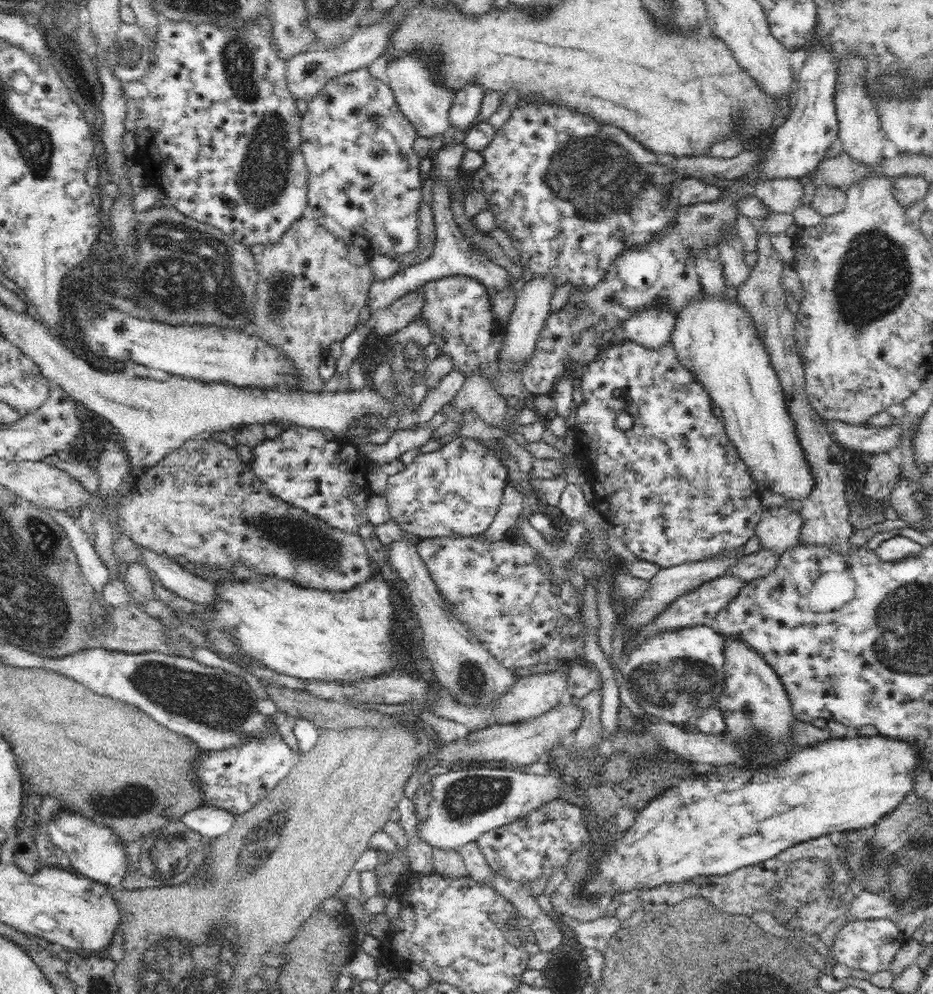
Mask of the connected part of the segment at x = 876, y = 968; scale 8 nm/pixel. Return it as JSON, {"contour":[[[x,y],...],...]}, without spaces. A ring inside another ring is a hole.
{"contour":[[[852,917],[833,938],[830,950],[834,954],[837,964],[842,964],[851,970],[856,969],[868,972],[868,974],[878,974],[884,970],[890,971],[896,953],[907,942],[908,937],[893,920]]]}

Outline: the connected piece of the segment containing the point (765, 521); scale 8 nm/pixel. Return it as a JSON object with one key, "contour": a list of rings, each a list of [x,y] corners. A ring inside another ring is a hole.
{"contour":[[[785,507],[768,509],[756,526],[755,538],[762,551],[778,558],[802,542],[801,530],[799,513]]]}

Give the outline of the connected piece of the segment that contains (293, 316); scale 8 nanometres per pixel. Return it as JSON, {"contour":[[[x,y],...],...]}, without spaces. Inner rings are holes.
{"contour":[[[300,216],[292,220],[277,241],[272,241],[264,248],[259,257],[258,268],[261,270],[261,284],[256,300],[256,320],[253,328],[256,335],[272,341],[274,345],[284,348],[288,355],[296,361],[296,365],[304,371],[304,388],[306,392],[348,392],[354,390],[350,376],[336,371],[334,376],[326,380],[320,374],[321,353],[329,344],[344,339],[355,338],[360,310],[367,302],[369,292],[376,280],[374,266],[369,262],[356,266],[350,262],[346,239],[328,229],[324,223],[312,216]]]}

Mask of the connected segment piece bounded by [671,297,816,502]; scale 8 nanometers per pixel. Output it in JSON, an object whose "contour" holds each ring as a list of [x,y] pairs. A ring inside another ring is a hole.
{"contour":[[[700,298],[676,319],[671,345],[675,359],[722,410],[725,435],[761,491],[804,502],[816,490],[816,477],[788,410],[779,376],[757,339],[749,314],[728,299]]]}

